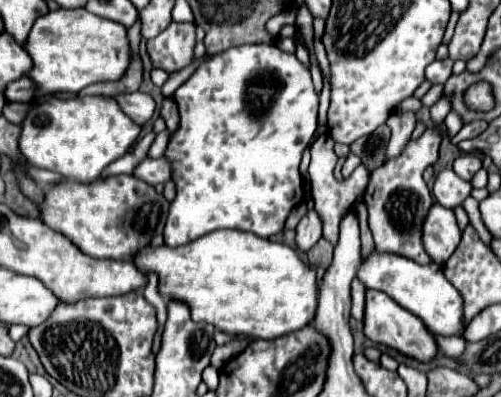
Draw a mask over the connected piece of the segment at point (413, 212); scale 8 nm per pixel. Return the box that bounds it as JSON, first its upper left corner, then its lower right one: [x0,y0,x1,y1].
[363,129,439,265]

